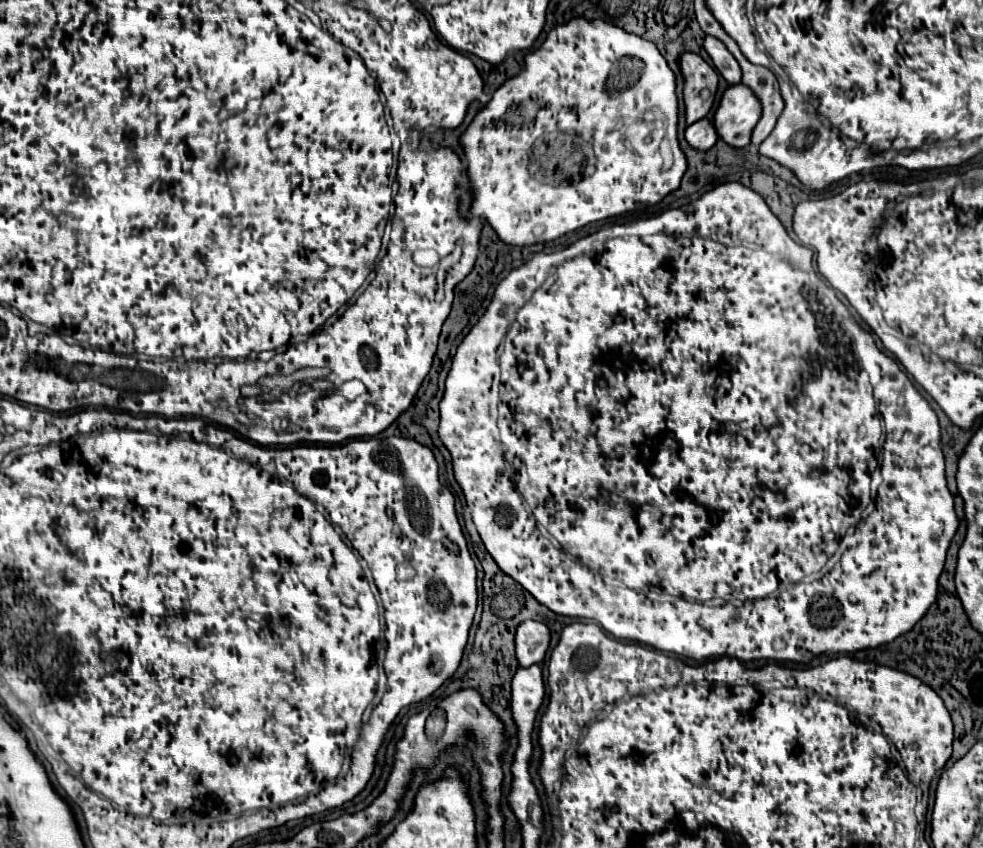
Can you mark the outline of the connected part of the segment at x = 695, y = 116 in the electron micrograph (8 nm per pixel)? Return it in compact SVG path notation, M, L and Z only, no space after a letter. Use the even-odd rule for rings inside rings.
M683 53L679 65L681 65L681 77L685 81L683 87L685 121L687 125L691 125L709 113L715 99L719 75L695 53Z

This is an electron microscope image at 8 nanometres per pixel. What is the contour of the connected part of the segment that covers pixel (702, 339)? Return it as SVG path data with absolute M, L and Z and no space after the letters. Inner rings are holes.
M723 183L723 185L717 185L717 187L715 187L715 189L711 189L711 191L707 191L707 193L705 193L705 195L701 195L701 197L699 197L699 199L697 199L697 201L695 201L695 203L689 203L689 205L685 205L685 207L683 207L683 209L670 209L670 210L666 210L666 211L664 211L664 212L662 212L662 213L661 213L661 214L659 214L659 215L656 215L656 216L653 216L653 217L650 217L650 218L643 218L643 219L632 219L632 220L631 220L631 221L627 221L627 222L625 222L625 223L621 223L621 224L615 224L615 225L611 225L611 226L608 226L608 227L607 227L607 228L606 228L606 227L605 227L605 228L603 228L603 229L601 229L601 230L599 230L599 231L597 231L597 233L593 233L593 234L590 234L590 235L588 235L588 236L587 236L587 237L584 237L584 238L582 238L582 239L579 239L579 240L578 240L578 241L576 241L576 242L575 242L575 243L573 243L573 245L571 245L571 247L567 247L567 248L565 248L565 249L563 249L563 250L562 250L562 251L557 251L557 253L554 253L554 252L553 252L553 253L552 253L552 252L547 252L547 251L543 251L543 252L537 252L537 253L534 253L534 254L533 254L533 256L532 256L532 257L531 257L531 258L530 258L530 259L528 259L528 260L526 260L526 261L525 261L525 262L524 262L524 263L522 263L522 264L521 264L521 265L520 265L520 266L518 266L518 267L516 267L516 268L514 268L514 269L513 269L513 271L511 271L511 273L509 273L509 275L507 275L507 277L505 277L505 279L503 279L503 281L501 281L501 283L499 283L499 285L497 285L497 287L495 287L495 293L493 293L493 301L491 301L491 305L489 305L489 307L487 307L487 309L485 309L485 313L483 313L483 315L481 315L481 317L479 317L479 321L477 321L477 323L475 323L475 325L473 325L473 327L471 327L471 331L469 331L469 333L467 333L467 335L465 335L465 337L463 337L463 341L461 341L461 345L459 345L459 347L457 347L457 353L455 353L455 355L453 355L453 361L451 361L451 369L449 369L449 375L447 375L447 379L445 379L445 395L443 395L443 399L441 399L441 403L439 403L439 413L441 413L441 421L439 421L439 431L437 431L437 433L439 433L439 439L441 439L441 441L443 441L443 445L445 445L445 447L447 447L447 449L449 449L449 453L451 453L451 461L453 461L453 473L455 473L455 479L457 479L457 483L459 483L459 487L461 487L461 489L463 489L463 495L465 495L465 501L467 501L467 507L469 507L469 509L471 509L471 517L473 517L473 523L475 523L475 527L477 527L477 531L479 531L479 535L481 535L481 541L483 541L483 545L485 545L485 549L487 549L487 553L489 553L489 555L491 555L491 557L493 557L493 561L495 561L495 563L497 563L497 567L499 567L499 569L501 569L501 571L503 571L503 573L505 573L505 575L509 575L509 577L513 577L513 581L517 581L517 583L519 583L519 585L521 585L521 587L523 587L523 589L525 589L525 591L529 591L529 593L531 593L531 595L533 595L533 597L535 597L535 599L537 599L537 601L539 601L539 603L541 603L541 605L545 605L545 607L547 607L547 609L549 609L549 611L553 611L553 613L557 613L557 615L565 615L565 617L581 617L581 619L589 619L589 621L597 621L597 623L599 623L599 625L601 625L601 627L603 627L603 629L605 629L605 631L607 631L607 633L609 633L609 635L613 635L613 637L615 637L615 639L625 639L625 641L637 641L637 643L643 643L643 645L649 645L649 647L653 647L653 649L659 649L659 651L665 651L665 653L675 653L675 655L679 655L679 657L687 657L687 659L695 659L695 661L705 661L705 659L719 659L719 657L733 657L733 659L739 659L739 661L779 661L779 663L811 663L811 657L817 657L817 655L833 655L833 653L853 653L853 651L861 651L861 649L871 649L871 647L879 647L879 645L885 645L885 643L887 643L887 641L893 641L893 639L895 639L895 637L899 637L899 635L903 635L903 633L907 633L907 631L911 631L911 629L913 629L913 627L915 627L915 623L917 623L917 621L919 621L919 619L921 619L921 617L923 617L923 615L925 615L925 613L927 613L927 609L929 609L929 607L931 607L931 605L933 605L933 601L935 601L935 597L937 597L937 579L939 579L939 575L941 575L941 571L943 571L943 563L945 563L945 553L947 553L947 549L949 549L949 543L951 543L951 539L953 539L953 535L955 535L955 531L957 531L957 527L959 527L959 519L957 519L957 515L955 515L955 507L953 507L953 495L951 495L951 493L949 493L949 489L947 489L947 479L945 479L945 459L943 459L943 451L941 451L941 435L939 435L939 419L937 419L937 415L935 415L935 411L933 411L933 407L931 407L931 405L929 405L929 403L927 403L927 401L925 401L925 399L923 399L923 397L921 397L921 393L919 393L919 391L917 391L917 389L915 389L915 387L913 387L913 383L911 383L911 381L909 381L909 377L907 377L907 375L905 375L905 373L903 373L903 371L901 371L901 367L899 367L899 365L897 365L897 363L895 363L895 361L893 361L893 359L891 359L891 357L889 357L889 355L885 355L885 353L881 353L881 351L879 351L879 349L877 349L877 345L875 345L875 339L873 339L873 337L871 337L871 335L869 335L869 333L867 333L867 331L863 331L863 329L861 329L861 325L857 325L857 323L855 323L855 321L853 321L853 315L851 315L851 313L849 313L849 311L847 311L847 307L845 307L845 305L843 305L843 303L841 303L841 301L839 301L839 299L837 299L837 295L835 295L835 291L833 291L833 289L831 289L831 287L829 287L829 285L827 285L827 283L825 283L825 281L823 281L823 279L819 279L819 277L817 277L817 275L815 275L815 271L813 271L813 265L811 265L811 261L813 261L813 251L811 251L811 249L807 249L807 247L803 247L803 245L799 245L799 243L795 243L795 241L793 241L793 239L791 239L791 237L789 237L789 235L787 235L787 231L785 231L785 227L783 227L783 223L781 223L781 221L779 221L779 219L777 219L777 217L775 217L775 215L773 215L773 213L771 213L771 209L769 209L769 207L767 207L767 203L765 203L765 201L763 201L763 197L761 197L761 195L757 195L757 193L755 193L755 191L753 191L753 189L749 189L749 187L745 187L745 185L741 185L741 183ZM533 259L539 259L539 263L541 263L541 267L547 267L547 281L543 281L543 285L541 285L541 287L539 287L539 289L537 289L537 287L531 287L531 261L533 261ZM503 337L505 337L505 343L503 343L503 345L505 345L505 347L503 347L503 355L501 355L501 359L499 359L499 354L498 354L498 353L497 353L497 351L499 351L499 345L501 345L501 341L503 341ZM500 373L501 373L501 385L499 385L499 417L498 417L498 404L497 404L497 403L495 403L495 402L494 402L494 401L493 401L493 400L492 400L492 397L491 397L491 387L492 387L492 382L493 382L493 378L494 378L494 377L495 377L495 376L496 376L496 375L498 375L498 374L499 374L499 375L500 375ZM881 419L883 419L883 421L885 421L885 443L883 443L883 465L881 465L881 475L883 475L883 485L881 485L881 487L879 487L879 491L877 491L877 497L875 497L875 509L873 509L873 513L869 513L869 515L867 515L867 517L865 517L865 519L863 519L863 521L861 521L861 513L863 513L863 509L865 509L865 507L867 507L867 505L869 505L869 483L871 483L871 473L873 473L873 469L877 469L877 457L879 457L879 453L881 453L881 447L879 447L879 439L881 439L881 425L879 425L879 423L881 423ZM775 639L781 639L781 641L783 641L783 647L781 647L781 649L777 649L777 647L775 647L775 645L773 645L773 643L775 643Z

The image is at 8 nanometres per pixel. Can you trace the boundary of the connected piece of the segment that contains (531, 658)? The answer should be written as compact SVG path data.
M523 621L515 631L515 657L519 667L531 667L543 661L549 647L549 629L539 621Z

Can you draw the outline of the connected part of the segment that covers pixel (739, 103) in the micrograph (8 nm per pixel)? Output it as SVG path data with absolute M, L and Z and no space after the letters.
M731 85L721 95L719 107L713 115L717 135L731 147L741 149L751 141L755 123L761 117L761 105L757 97L745 85Z

